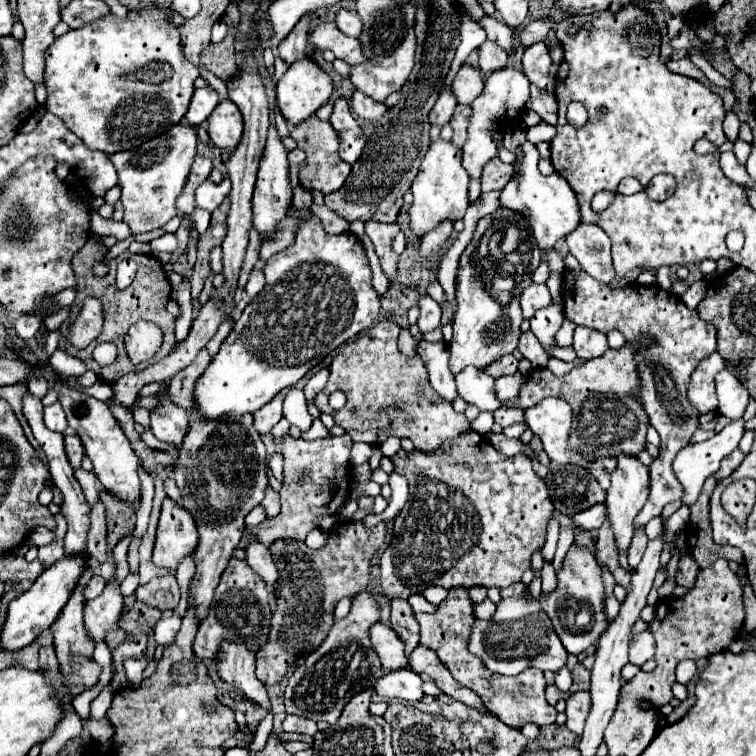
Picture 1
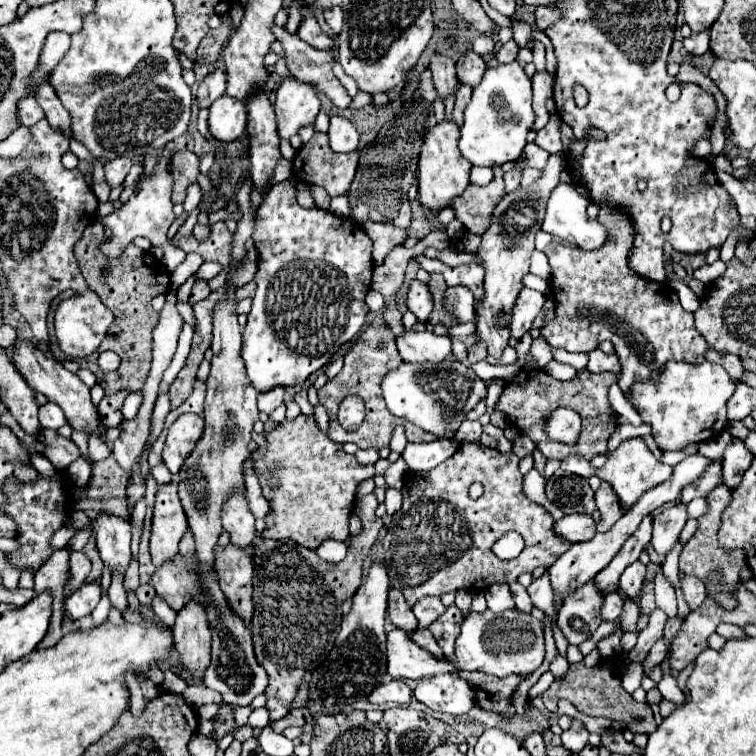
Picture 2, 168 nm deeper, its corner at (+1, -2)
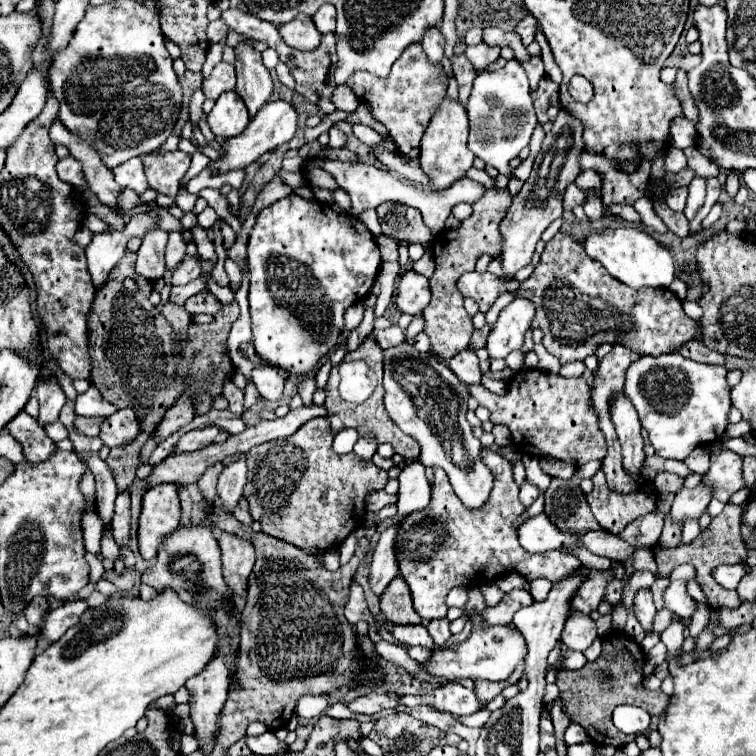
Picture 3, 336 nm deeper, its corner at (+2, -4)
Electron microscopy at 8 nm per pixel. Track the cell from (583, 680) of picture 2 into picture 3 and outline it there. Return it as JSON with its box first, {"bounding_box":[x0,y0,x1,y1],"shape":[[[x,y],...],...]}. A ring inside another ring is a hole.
{"bounding_box":[558,630,670,748],"shape":[[[614,630],[610,632],[608,636],[602,638],[602,654],[596,662],[592,664],[586,664],[586,668],[582,670],[564,670],[558,674],[558,688],[560,688],[560,698],[564,700],[564,712],[566,716],[580,724],[590,740],[596,744],[596,746],[614,746],[614,748],[622,748],[624,744],[632,742],[632,734],[624,734],[620,732],[614,724],[612,724],[612,710],[620,704],[630,704],[630,706],[642,706],[650,716],[652,716],[652,722],[650,722],[650,728],[648,730],[656,730],[658,726],[658,718],[662,716],[662,712],[666,710],[670,698],[662,692],[662,690],[656,690],[656,692],[638,692],[636,686],[640,684],[640,678],[644,680],[644,674],[642,674],[642,666],[646,664],[646,656],[642,652],[642,648],[632,642],[622,630]],[[600,672],[612,672],[610,674],[610,680],[608,682],[602,682],[598,678]]]}

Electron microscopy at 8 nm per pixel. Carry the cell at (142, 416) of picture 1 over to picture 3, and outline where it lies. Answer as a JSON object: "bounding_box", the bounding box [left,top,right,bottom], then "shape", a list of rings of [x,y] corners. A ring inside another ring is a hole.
{"bounding_box":[76,386,116,416],"shape":[[[90,386],[84,394],[80,394],[76,398],[76,416],[108,416],[112,414],[116,408],[108,402],[102,400],[100,392],[96,392],[94,386]]]}

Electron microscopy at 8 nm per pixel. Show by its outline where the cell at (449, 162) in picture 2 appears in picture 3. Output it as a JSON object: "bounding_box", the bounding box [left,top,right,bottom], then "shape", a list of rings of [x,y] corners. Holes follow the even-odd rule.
{"bounding_box":[420,98,474,190],"shape":[[[442,98],[442,102],[436,108],[436,112],[422,136],[422,142],[420,142],[420,166],[428,174],[430,186],[434,190],[444,190],[452,182],[464,178],[466,170],[472,166],[474,154],[466,146],[466,140],[468,140],[466,108],[458,100]]]}

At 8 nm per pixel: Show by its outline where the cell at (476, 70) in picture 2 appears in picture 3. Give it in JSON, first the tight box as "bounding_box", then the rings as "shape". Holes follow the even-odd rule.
{"bounding_box":[466,42,500,74],"shape":[[[480,42],[476,46],[468,46],[466,56],[476,66],[476,70],[480,74],[488,64],[492,64],[500,58],[500,46],[488,46],[486,42]]]}

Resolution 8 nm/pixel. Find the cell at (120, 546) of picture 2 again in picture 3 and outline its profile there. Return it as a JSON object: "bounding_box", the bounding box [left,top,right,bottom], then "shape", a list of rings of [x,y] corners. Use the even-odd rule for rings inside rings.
{"bounding_box":[80,452,118,522],"shape":[[[84,452],[80,458],[96,478],[96,514],[102,518],[102,522],[110,522],[114,516],[114,500],[118,496],[112,470],[108,470],[108,464],[98,456],[98,452]]]}

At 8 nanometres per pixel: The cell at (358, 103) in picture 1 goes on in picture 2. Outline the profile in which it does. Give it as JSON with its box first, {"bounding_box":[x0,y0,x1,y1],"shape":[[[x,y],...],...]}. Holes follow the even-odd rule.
{"bounding_box":[273,26,351,108],"shape":[[[273,26],[273,34],[283,44],[289,72],[295,78],[315,84],[317,90],[325,92],[337,108],[347,108],[351,104],[351,96],[331,70],[331,62],[335,60],[331,50],[317,50],[279,26]]]}

